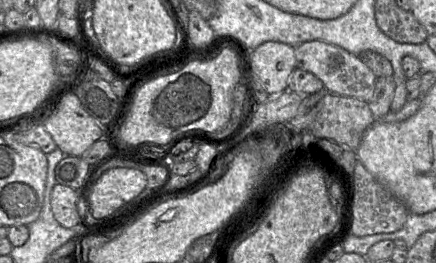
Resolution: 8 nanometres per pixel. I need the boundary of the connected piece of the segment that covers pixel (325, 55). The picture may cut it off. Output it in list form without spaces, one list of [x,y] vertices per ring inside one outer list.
[[[324,41],[304,42],[295,48],[296,68],[314,74],[324,84],[327,92],[354,97],[368,102],[374,92],[377,77],[357,55]]]

